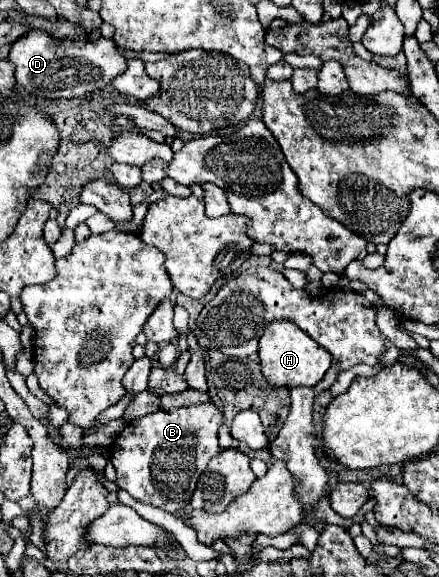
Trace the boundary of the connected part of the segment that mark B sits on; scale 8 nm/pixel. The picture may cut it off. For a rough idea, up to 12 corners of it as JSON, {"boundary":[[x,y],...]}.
{"boundary":[[212,403],[130,421],[116,485],[168,513],[220,453]]}

